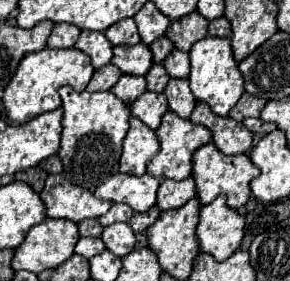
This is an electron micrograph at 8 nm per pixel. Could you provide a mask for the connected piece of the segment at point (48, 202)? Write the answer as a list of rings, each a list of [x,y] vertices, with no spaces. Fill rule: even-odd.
[[[48,175],[46,185],[40,193],[46,207],[46,217],[50,219],[70,219],[80,223],[84,219],[94,219],[110,209],[110,201],[96,199],[88,189],[72,185],[62,175]]]

